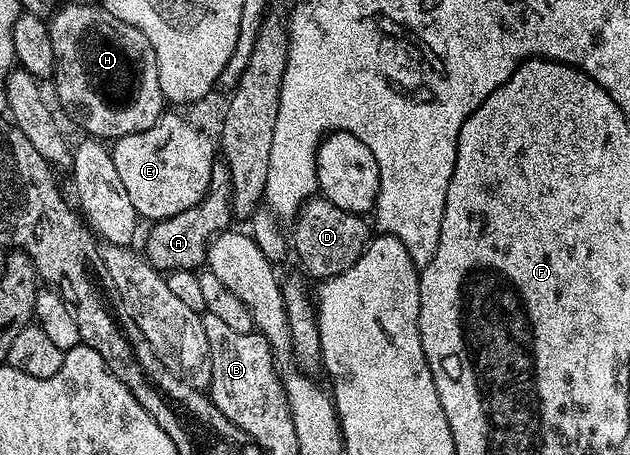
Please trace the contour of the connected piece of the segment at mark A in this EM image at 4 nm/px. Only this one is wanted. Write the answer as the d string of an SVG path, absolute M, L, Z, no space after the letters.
M216 162L210 170L208 192L198 203L190 206L190 210L182 210L182 214L174 214L165 220L157 220L149 227L152 229L144 240L143 255L158 272L163 274L178 270L199 269L205 263L208 243L220 233L229 231L231 224L228 223L233 223L233 220L230 170L227 164Z

